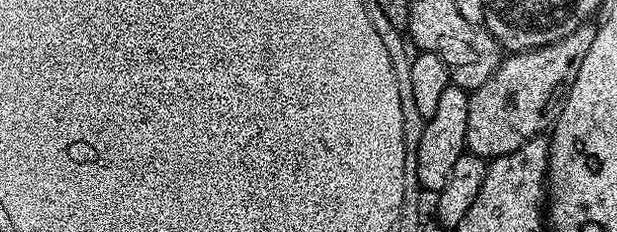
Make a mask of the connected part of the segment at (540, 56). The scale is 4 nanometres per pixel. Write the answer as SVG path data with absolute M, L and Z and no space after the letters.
M585 25L557 43L536 47L533 51L517 51L501 58L500 67L490 81L469 94L467 150L491 161L500 155L514 153L514 149L526 145L526 141L543 136L555 124L595 36L596 27Z

